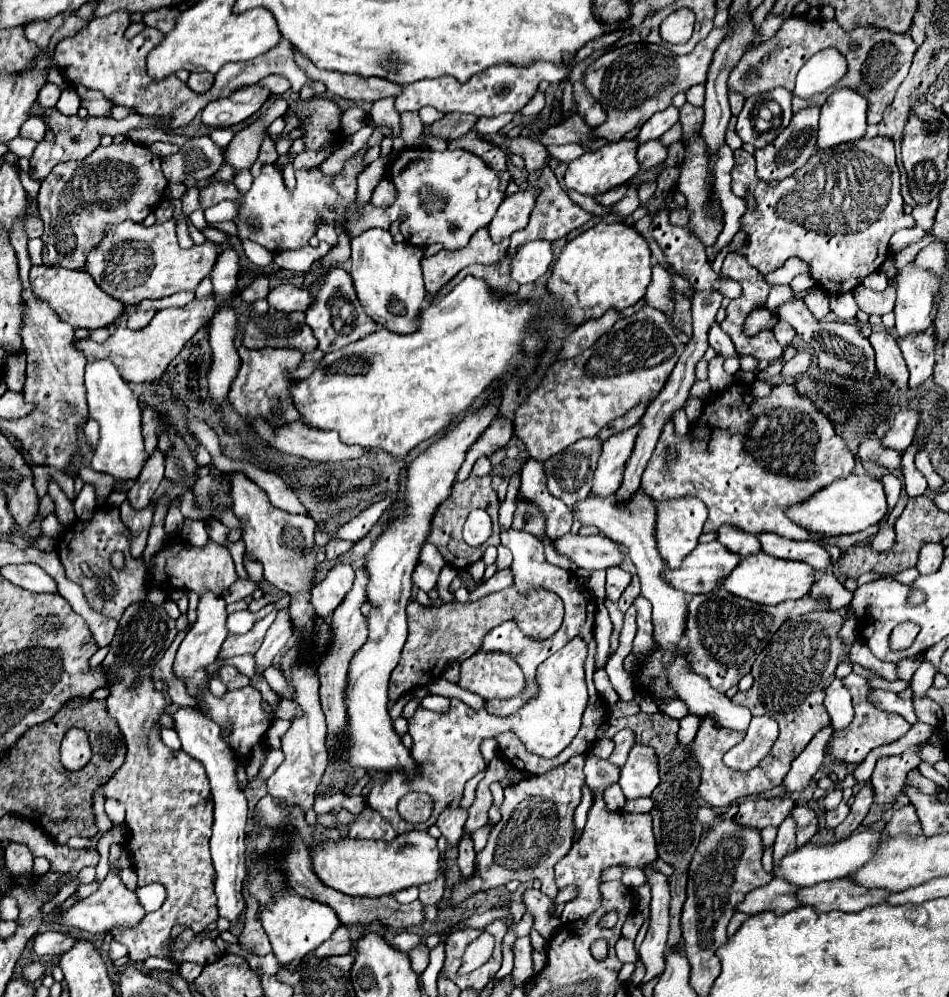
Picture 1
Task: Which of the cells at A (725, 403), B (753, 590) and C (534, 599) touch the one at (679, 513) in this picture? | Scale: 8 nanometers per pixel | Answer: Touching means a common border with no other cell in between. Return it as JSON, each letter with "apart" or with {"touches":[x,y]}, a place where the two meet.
{"A":{"touches":[686,497]},"B":"apart","C":"apart"}

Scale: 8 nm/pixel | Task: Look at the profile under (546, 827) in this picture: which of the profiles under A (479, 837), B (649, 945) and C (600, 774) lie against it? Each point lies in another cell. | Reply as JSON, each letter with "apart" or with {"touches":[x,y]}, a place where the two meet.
{"A":{"touches":[487,839]},"B":"apart","C":{"touches":[556,863]}}

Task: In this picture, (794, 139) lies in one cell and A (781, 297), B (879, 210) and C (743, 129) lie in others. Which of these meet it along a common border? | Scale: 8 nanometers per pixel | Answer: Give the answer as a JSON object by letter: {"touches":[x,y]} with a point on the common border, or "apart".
{"A":"apart","B":{"touches":[774,181]},"C":{"touches":[778,135]}}

